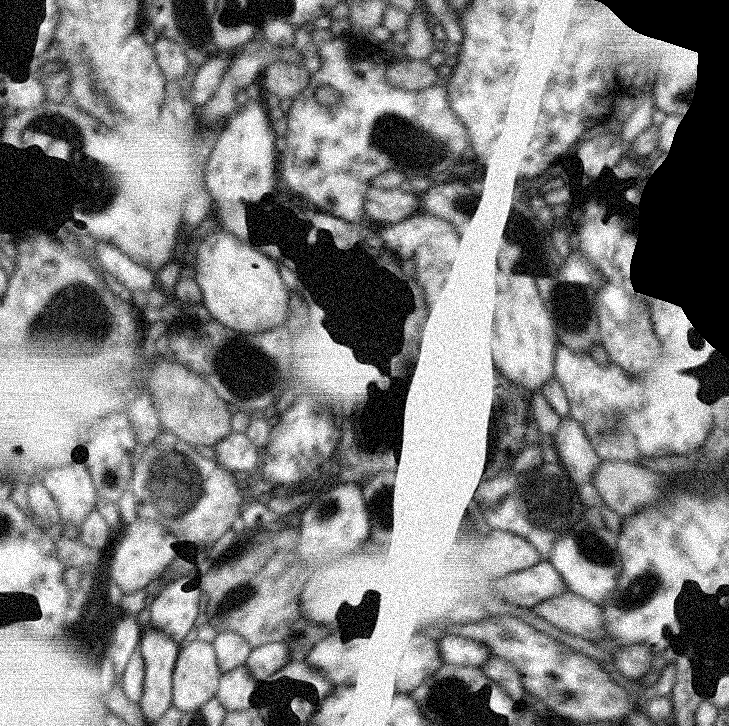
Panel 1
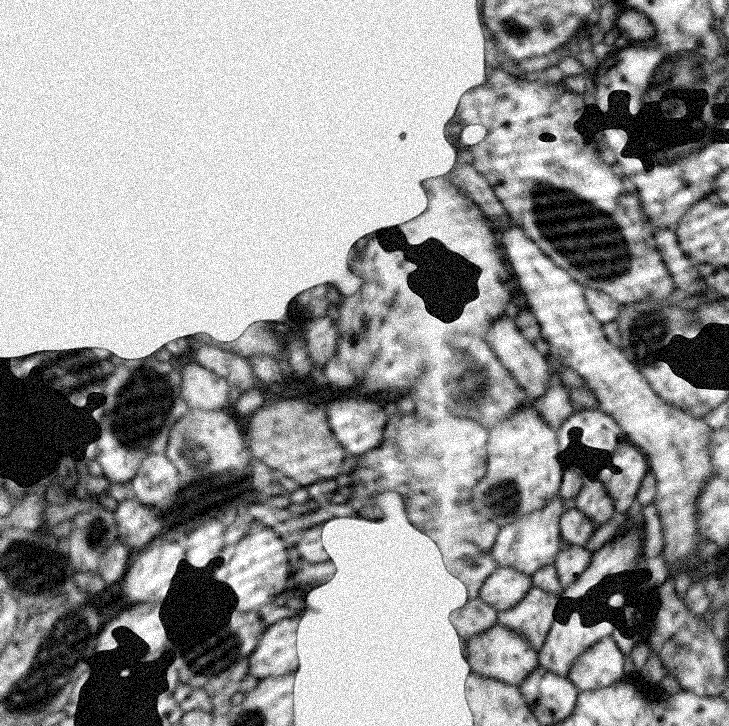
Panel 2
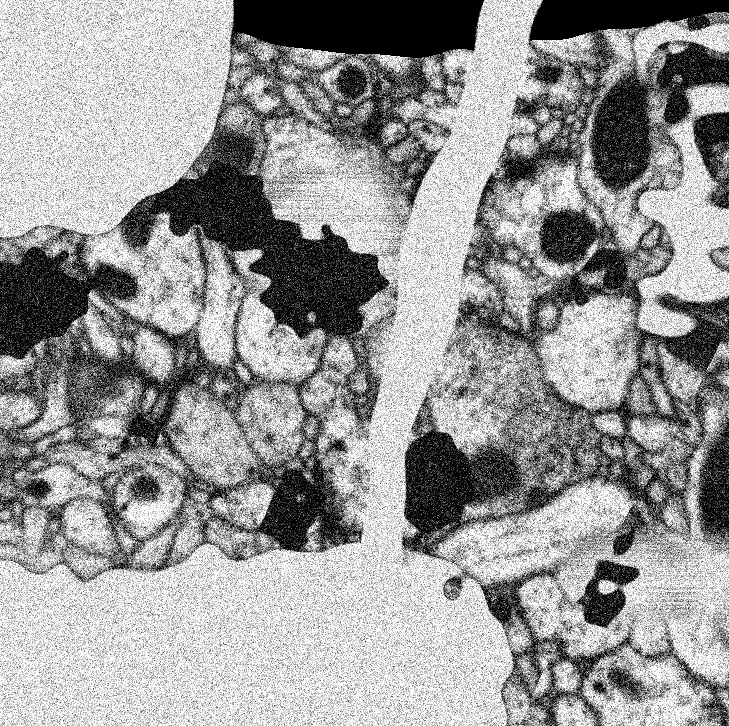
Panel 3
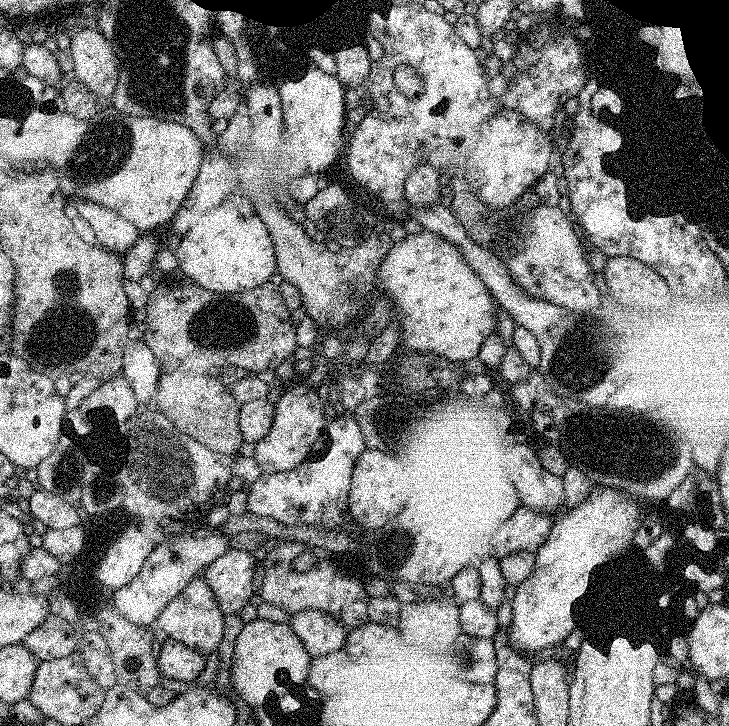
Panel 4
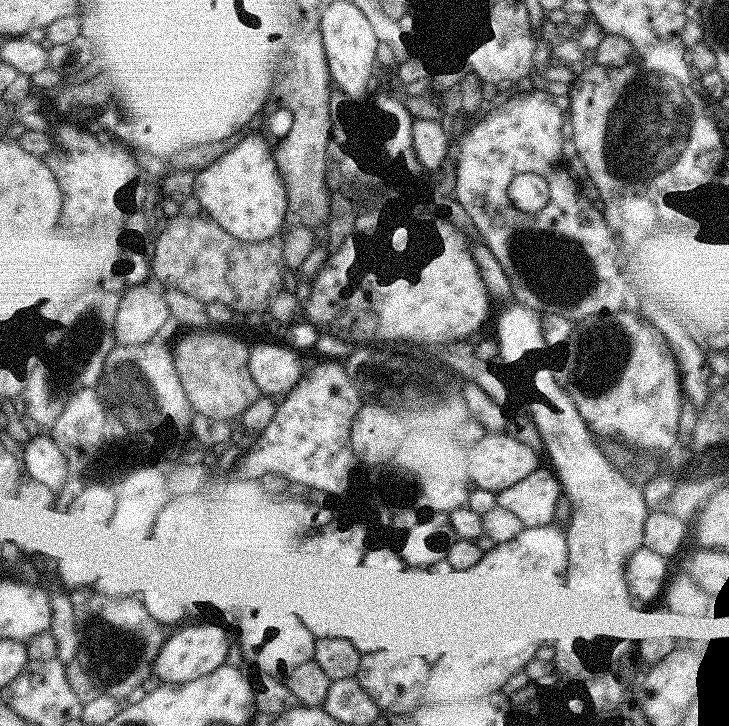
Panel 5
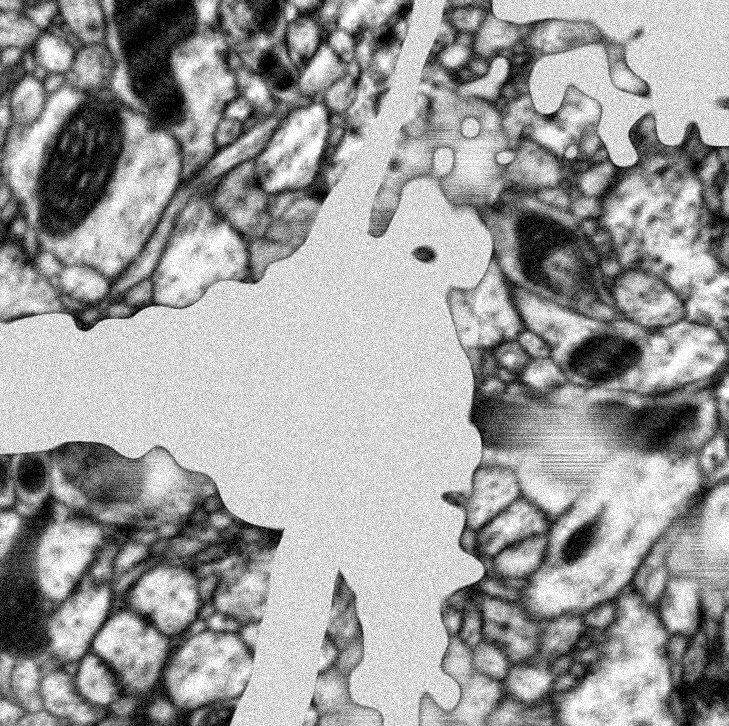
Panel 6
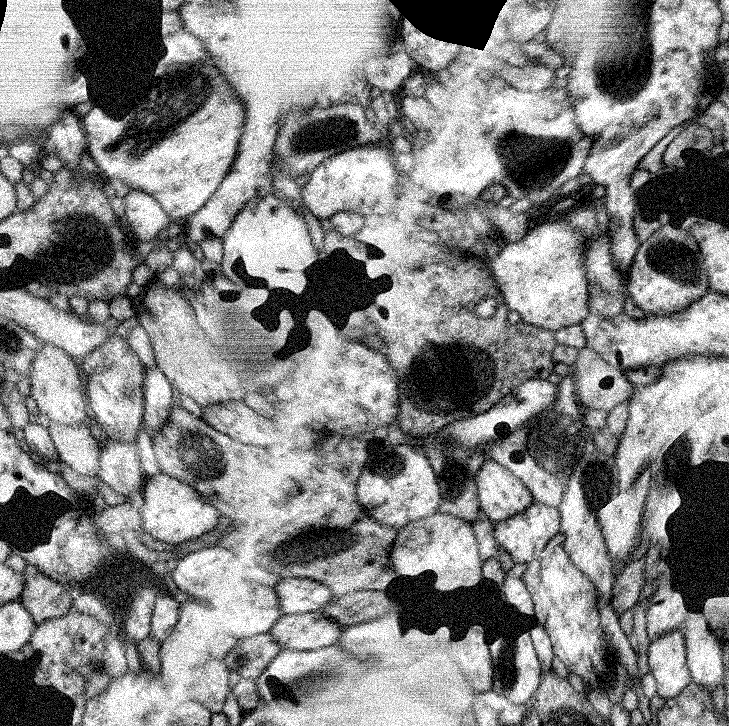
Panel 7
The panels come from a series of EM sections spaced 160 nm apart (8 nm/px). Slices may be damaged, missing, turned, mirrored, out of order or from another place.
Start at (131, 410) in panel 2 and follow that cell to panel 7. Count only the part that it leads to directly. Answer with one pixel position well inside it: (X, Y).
(79, 450)

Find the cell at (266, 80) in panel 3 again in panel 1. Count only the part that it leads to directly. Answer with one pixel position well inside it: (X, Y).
(174, 62)

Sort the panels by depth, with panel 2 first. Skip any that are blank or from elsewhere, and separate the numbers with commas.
2, 5, 4, 6, 1, 7, 3

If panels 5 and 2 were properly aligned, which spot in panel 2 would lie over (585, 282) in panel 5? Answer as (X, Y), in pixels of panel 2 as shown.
(620, 264)

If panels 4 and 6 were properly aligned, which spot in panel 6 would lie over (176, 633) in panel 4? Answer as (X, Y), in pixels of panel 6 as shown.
(106, 655)

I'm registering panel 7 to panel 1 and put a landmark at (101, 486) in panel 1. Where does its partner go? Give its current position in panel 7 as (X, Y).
(110, 439)

